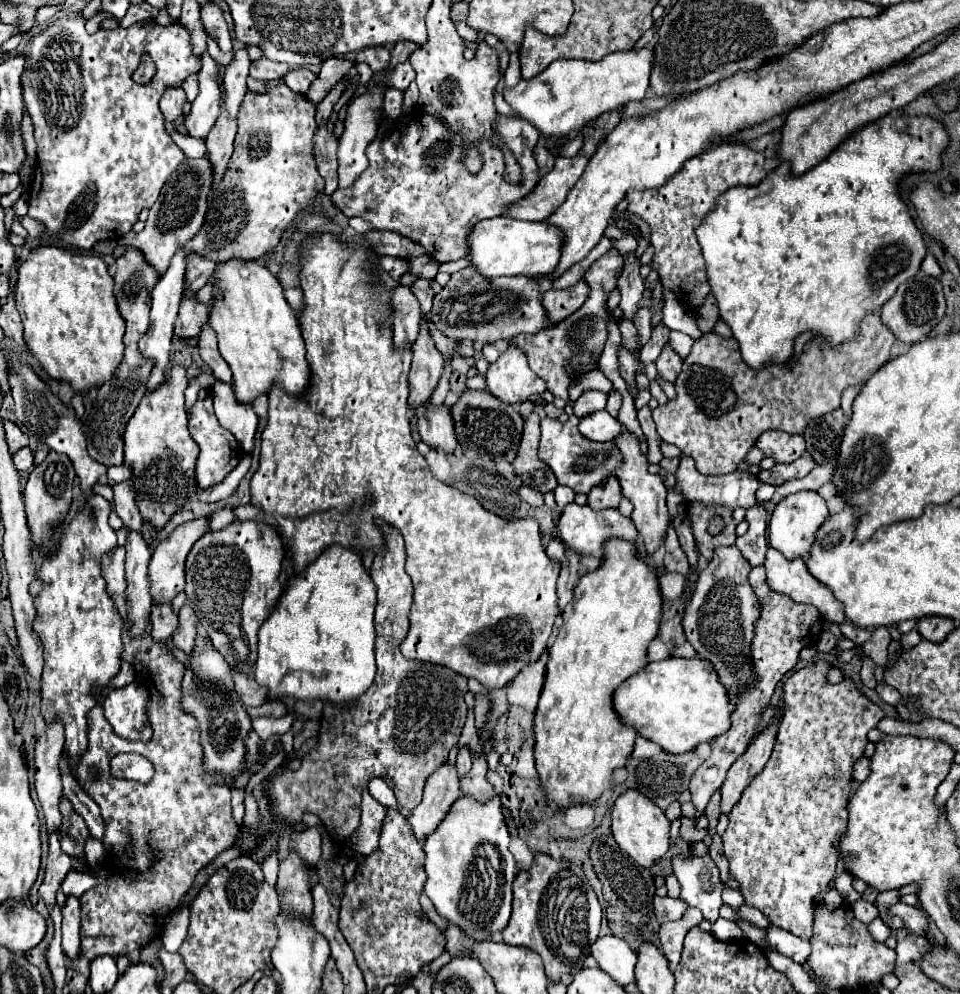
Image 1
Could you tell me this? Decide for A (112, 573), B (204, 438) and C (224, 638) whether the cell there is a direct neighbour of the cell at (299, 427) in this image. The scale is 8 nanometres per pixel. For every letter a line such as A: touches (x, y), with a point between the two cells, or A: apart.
A: apart
B: apart
C: touches (281, 541)

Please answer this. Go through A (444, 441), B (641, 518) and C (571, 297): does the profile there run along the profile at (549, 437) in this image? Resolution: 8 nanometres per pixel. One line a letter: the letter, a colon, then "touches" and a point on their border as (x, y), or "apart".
A: apart
B: touches (622, 457)
C: apart

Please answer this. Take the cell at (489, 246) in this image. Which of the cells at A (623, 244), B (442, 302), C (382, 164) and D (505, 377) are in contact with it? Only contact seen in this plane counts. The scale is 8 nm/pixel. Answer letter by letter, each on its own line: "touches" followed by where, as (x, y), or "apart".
A: apart
B: touches (497, 276)
C: touches (473, 226)
D: apart

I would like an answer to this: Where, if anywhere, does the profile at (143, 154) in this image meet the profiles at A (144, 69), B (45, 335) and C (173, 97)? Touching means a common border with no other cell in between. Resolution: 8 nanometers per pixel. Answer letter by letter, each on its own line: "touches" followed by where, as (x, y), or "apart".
A: touches (138, 65)
B: touches (71, 249)
C: touches (161, 98)

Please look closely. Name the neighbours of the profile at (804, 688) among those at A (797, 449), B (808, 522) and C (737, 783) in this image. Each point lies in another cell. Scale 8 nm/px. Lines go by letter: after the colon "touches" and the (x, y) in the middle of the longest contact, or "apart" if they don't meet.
A: apart
B: apart
C: touches (765, 762)

